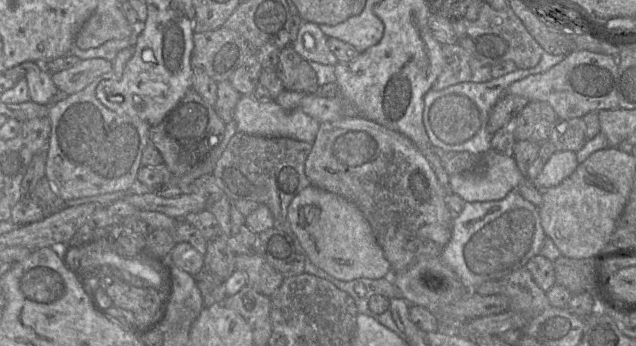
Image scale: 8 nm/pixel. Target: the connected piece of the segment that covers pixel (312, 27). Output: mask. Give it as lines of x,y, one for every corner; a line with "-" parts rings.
304,21
291,46
308,62
335,66
339,61
328,47
327,38
318,24

